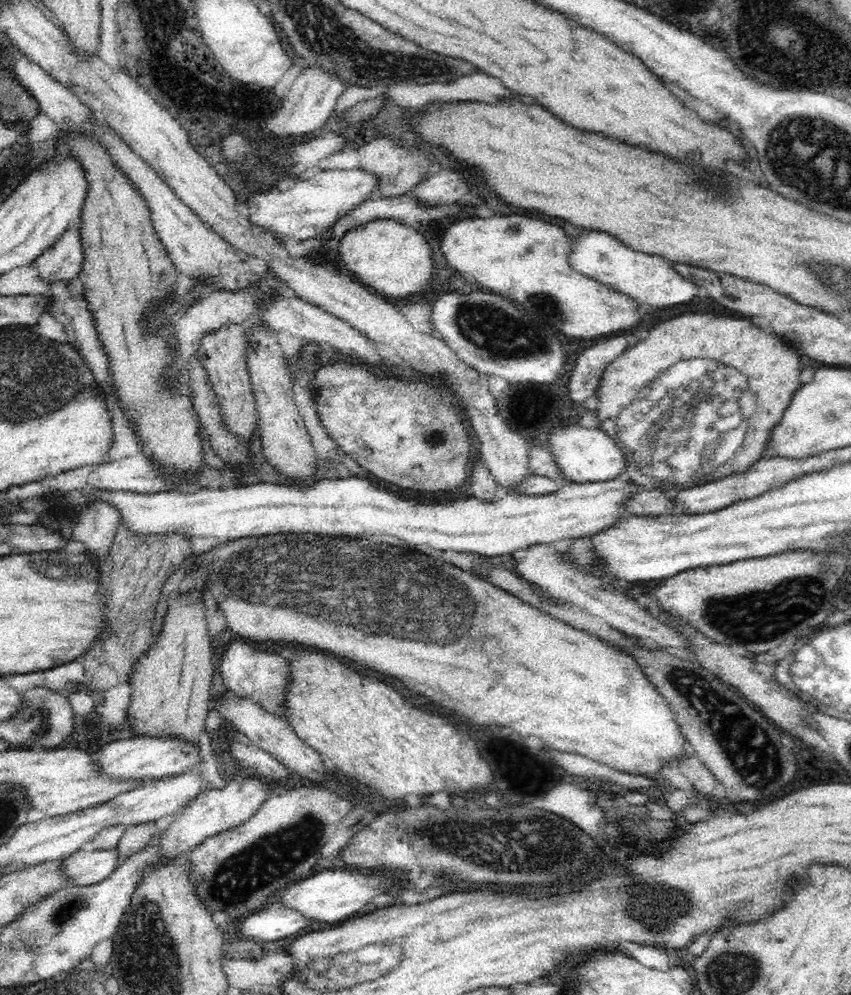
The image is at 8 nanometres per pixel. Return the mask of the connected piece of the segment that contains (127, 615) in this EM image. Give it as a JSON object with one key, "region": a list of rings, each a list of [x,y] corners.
{"region":[[[121,520],[118,524],[109,553],[110,563],[107,576],[110,578],[109,592],[110,623],[116,626],[114,636],[101,644],[94,644],[89,652],[80,658],[85,668],[88,688],[106,691],[116,686],[130,684],[133,664],[147,653],[154,641],[152,616],[154,602],[160,598],[159,588],[181,566],[193,552],[190,538],[192,535],[180,531],[163,533],[134,533],[128,523]]]}

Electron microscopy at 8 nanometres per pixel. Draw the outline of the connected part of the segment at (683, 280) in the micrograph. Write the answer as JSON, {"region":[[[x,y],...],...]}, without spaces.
{"region":[[[590,232],[586,236],[573,239],[574,248],[570,254],[570,260],[574,260],[572,266],[578,266],[582,274],[592,275],[593,278],[600,279],[602,283],[608,283],[609,286],[616,287],[617,290],[624,291],[637,302],[649,303],[650,306],[674,306],[686,303],[695,296],[698,296],[698,285],[682,274],[674,270],[672,262],[662,255],[646,254],[644,251],[632,250],[623,242],[620,242],[611,234],[602,234],[602,232]]]}

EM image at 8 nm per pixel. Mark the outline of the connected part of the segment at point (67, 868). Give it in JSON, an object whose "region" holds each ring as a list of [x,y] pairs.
{"region":[[[84,848],[61,859],[61,870],[74,886],[90,886],[108,878],[119,865],[115,848],[110,850],[88,850]]]}

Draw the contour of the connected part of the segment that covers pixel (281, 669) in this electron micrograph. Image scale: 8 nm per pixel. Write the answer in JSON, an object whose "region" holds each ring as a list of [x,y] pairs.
{"region":[[[234,639],[228,642],[222,660],[220,660],[221,678],[228,692],[240,698],[254,701],[264,710],[279,717],[284,717],[288,710],[288,694],[291,688],[292,665],[287,657],[278,656],[266,651],[256,649],[256,646],[246,645],[242,639]]]}

